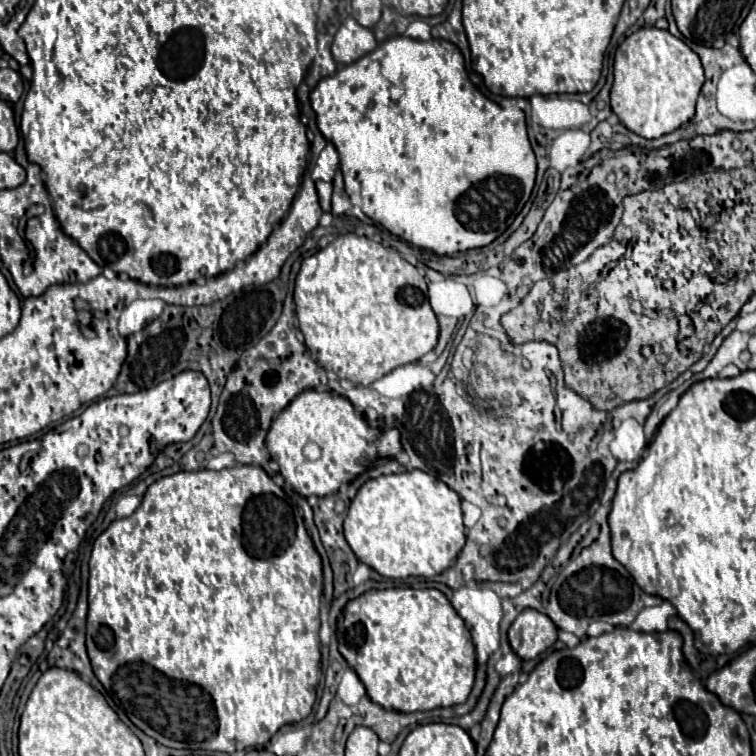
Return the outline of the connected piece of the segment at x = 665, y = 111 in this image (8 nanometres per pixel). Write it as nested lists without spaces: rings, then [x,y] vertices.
[[[656,27],[628,35],[614,55],[614,85],[610,105],[618,119],[636,135],[656,139],[672,133],[694,117],[696,99],[704,85],[700,57],[678,37]]]

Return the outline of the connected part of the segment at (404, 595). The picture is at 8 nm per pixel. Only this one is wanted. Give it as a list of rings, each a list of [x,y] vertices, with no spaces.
[[[394,587],[384,591],[366,591],[346,603],[338,621],[338,649],[346,663],[356,671],[368,697],[384,709],[402,713],[430,711],[464,703],[474,685],[476,651],[468,627],[458,617],[450,601],[435,588]]]

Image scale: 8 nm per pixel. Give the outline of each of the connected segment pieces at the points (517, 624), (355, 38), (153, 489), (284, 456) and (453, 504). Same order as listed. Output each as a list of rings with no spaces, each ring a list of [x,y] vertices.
[[[526,609],[508,629],[508,641],[520,659],[536,659],[558,639],[558,629],[548,615]]]
[[[348,17],[332,43],[332,55],[336,63],[342,65],[350,65],[352,61],[364,57],[364,53],[370,53],[372,49],[376,49],[376,39],[372,29],[362,27],[360,23],[356,23],[352,17]]]
[[[242,465],[222,471],[180,471],[154,481],[144,493],[142,505],[124,519],[116,519],[94,541],[89,561],[88,625],[86,647],[92,669],[106,693],[124,709],[128,719],[160,745],[174,749],[206,749],[234,753],[252,745],[264,745],[286,723],[308,717],[316,701],[320,639],[318,611],[322,595],[322,561],[308,533],[296,533],[294,511],[286,493],[262,467]]]
[[[314,389],[296,395],[290,405],[272,421],[272,427],[266,435],[266,447],[272,461],[278,463],[280,475],[286,479],[286,483],[304,497],[324,497],[336,493],[344,481],[358,477],[376,457],[394,457],[402,451],[398,429],[372,429],[362,417],[356,415],[346,397],[332,397],[328,391]]]
[[[420,469],[368,479],[350,503],[344,519],[344,535],[358,561],[390,579],[434,577],[458,557],[466,543],[466,527],[462,523],[458,493],[444,485],[444,481],[432,481],[432,475]]]

